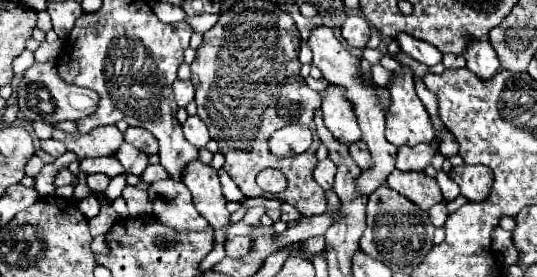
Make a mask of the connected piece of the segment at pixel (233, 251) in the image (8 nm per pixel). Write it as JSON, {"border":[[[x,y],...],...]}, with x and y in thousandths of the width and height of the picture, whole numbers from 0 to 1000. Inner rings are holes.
{"border":[[[439,852],[436,866],[421,866],[421,924],[428,931],[454,931],[466,910],[466,859]]]}

